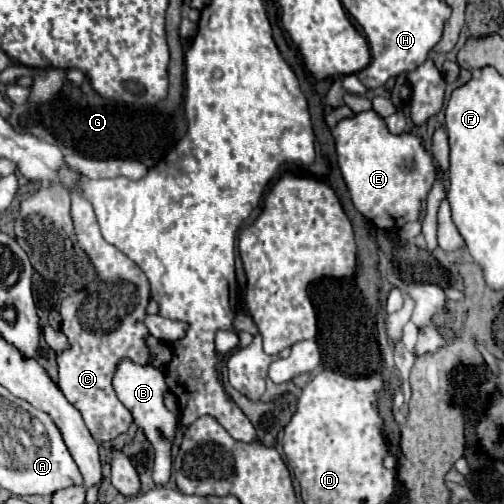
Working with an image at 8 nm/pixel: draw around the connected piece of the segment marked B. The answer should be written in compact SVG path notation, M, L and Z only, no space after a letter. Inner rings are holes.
M124 360L114 376L114 390L120 398L120 402L132 412L136 426L144 432L146 440L152 444L156 460L154 460L154 482L156 484L166 484L170 480L172 472L172 446L178 430L178 414L170 412L164 406L164 392L168 390L164 382L164 372L160 372L154 366L138 366L130 360Z

